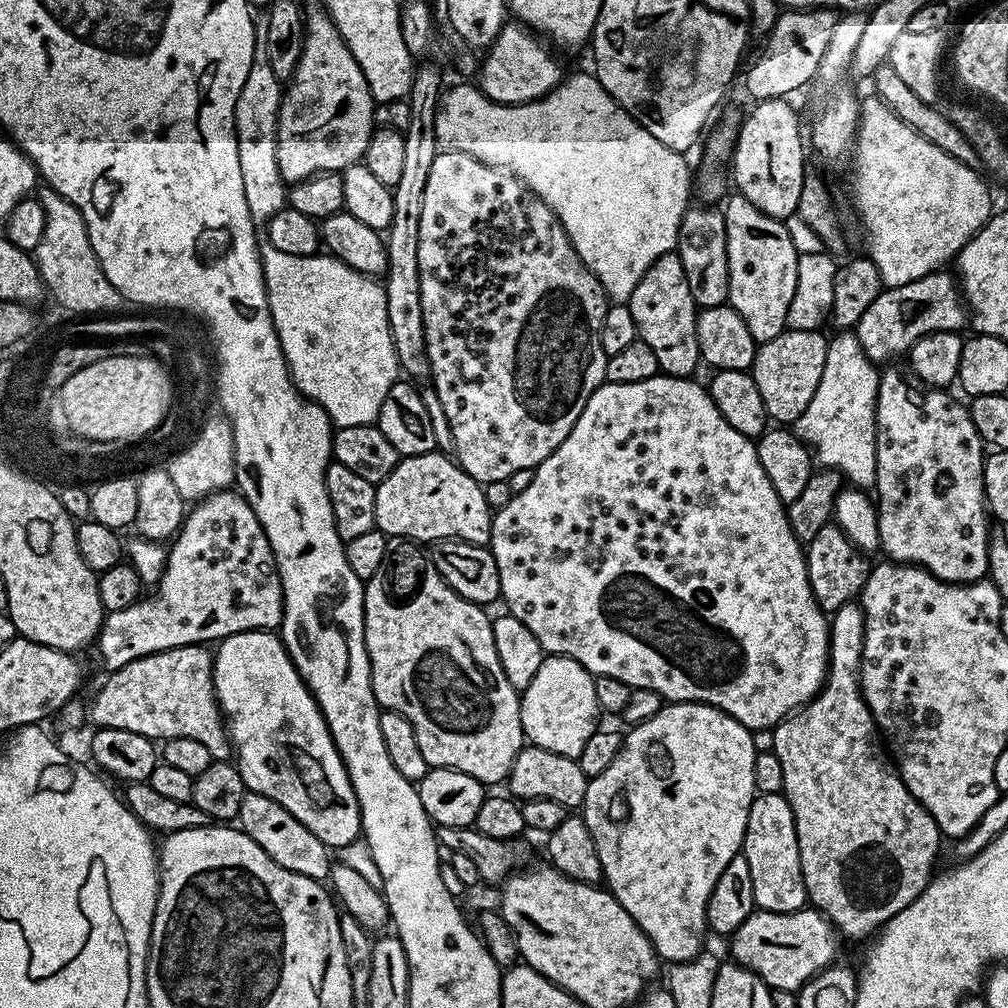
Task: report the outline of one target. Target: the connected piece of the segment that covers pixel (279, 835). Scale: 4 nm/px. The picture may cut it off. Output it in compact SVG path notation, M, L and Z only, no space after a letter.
M245 791L238 824L250 839L258 842L258 846L262 846L262 850L270 854L274 862L278 862L278 866L321 882L329 879L334 863L330 849L317 836L310 834L310 830L306 830L306 826L302 826L302 822L294 818L294 814L282 810L278 802L257 792Z

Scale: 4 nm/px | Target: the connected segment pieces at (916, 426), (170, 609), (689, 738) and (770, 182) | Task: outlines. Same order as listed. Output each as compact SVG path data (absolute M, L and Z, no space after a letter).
M892 362L888 368L879 373L880 385L877 394L876 410L876 446L877 446L877 478L874 487L874 500L878 505L879 516L877 518L878 534L880 535L881 553L885 552L889 561L898 564L914 564L918 568L925 568L930 574L948 584L973 584L976 580L985 579L988 576L988 520L990 513L986 507L984 498L984 461L986 459L986 444L981 440L978 430L975 428L969 409L958 401L951 400L949 394L943 388L929 388L917 378L911 367L900 362Z
M236 490L211 492L208 496L205 496L204 499L195 501L195 503L187 509L184 524L180 527L179 532L176 533L168 548L168 561L164 567L164 572L160 575L158 591L160 591L160 596L145 595L143 598L137 600L135 604L126 606L126 610L109 612L105 615L104 622L100 625L98 645L100 644L100 660L108 667L107 671L109 673L118 671L122 666L126 666L138 658L153 656L155 652L165 652L171 648L181 648L187 644L199 644L204 646L209 643L207 640L219 642L239 632L276 630L279 629L280 621L284 619L284 591L280 585L280 572L276 568L276 559L272 553L272 547L266 538L266 534L262 530L262 526L258 522L258 518L254 514L254 510L244 501L244 497L240 495L239 491Z
M668 702L664 708L654 714L646 722L629 727L623 737L618 756L602 774L591 777L588 781L586 798L582 805L582 815L586 826L590 826L590 834L594 834L594 846L598 846L598 858L602 862L604 871L603 883L614 899L621 904L634 918L636 925L652 938L652 944L656 948L656 955L661 961L669 965L681 964L700 955L704 940L704 932L709 931L706 918L706 906L710 902L710 894L722 878L722 870L730 866L735 856L741 855L746 834L746 818L750 818L750 806L758 793L754 786L754 758L758 751L758 745L752 741L753 733L746 726L742 726L733 716L728 716L718 708L712 708L709 704L697 704L695 702Z
M781 98L762 100L752 104L752 113L750 113L745 120L742 120L740 124L740 133L736 139L736 149L730 161L730 180L734 185L735 191L739 193L739 195L746 197L750 202L754 202L754 206L758 206L758 210L762 210L762 214L770 214L775 220L783 221L785 221L788 216L797 215L800 199L802 198L802 186L806 179L806 173L804 173L804 148L806 152L806 140L805 137L804 140L800 137L800 116L787 104L788 102L787 99Z

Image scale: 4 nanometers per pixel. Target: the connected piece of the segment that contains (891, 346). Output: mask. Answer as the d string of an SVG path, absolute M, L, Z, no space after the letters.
M951 271L931 272L906 286L884 288L870 302L866 314L855 326L862 350L873 362L892 362L903 357L922 338L931 332L960 332L966 324L966 301L957 277Z

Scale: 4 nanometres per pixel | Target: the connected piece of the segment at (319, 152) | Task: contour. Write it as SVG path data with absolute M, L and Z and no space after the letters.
M323 7L307 9L304 20L304 48L290 80L291 83L283 89L280 115L276 118L278 170L284 181L294 185L322 172L343 173L352 164L361 163L374 131L372 91L354 54L350 54L342 34L336 28L336 23Z

